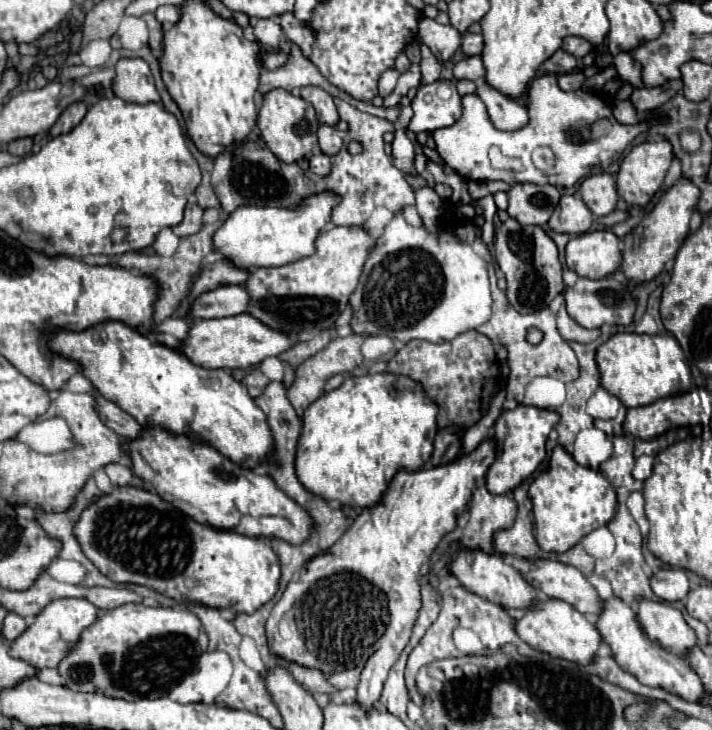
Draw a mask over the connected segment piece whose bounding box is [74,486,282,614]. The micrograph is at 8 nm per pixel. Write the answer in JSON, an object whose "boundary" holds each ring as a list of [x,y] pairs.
{"boundary":[[[130,486],[114,488],[112,494],[106,494],[82,512],[74,534],[84,554],[110,580],[120,584],[142,584],[174,598],[176,602],[196,602],[212,608],[230,608],[236,614],[252,614],[256,608],[272,600],[280,586],[280,560],[268,542],[248,538],[232,530],[216,530],[212,526],[198,524],[190,516],[172,508],[172,504],[162,500],[154,490]]]}

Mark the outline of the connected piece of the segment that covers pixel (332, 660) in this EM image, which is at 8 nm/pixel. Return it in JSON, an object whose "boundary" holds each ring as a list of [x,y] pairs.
{"boundary":[[[486,438],[484,442],[480,442],[476,450],[462,454],[452,464],[422,468],[414,472],[400,470],[388,484],[388,490],[384,492],[382,500],[372,508],[364,508],[354,518],[352,526],[330,548],[330,554],[320,552],[320,556],[314,556],[304,566],[300,578],[288,584],[266,624],[268,646],[272,648],[272,652],[286,660],[294,660],[302,666],[318,668],[324,674],[334,674],[366,664],[358,700],[360,704],[364,704],[364,708],[372,708],[380,698],[382,684],[392,664],[400,656],[398,652],[402,652],[404,646],[408,644],[412,626],[420,610],[418,570],[424,562],[430,560],[442,536],[456,528],[458,516],[470,506],[472,490],[476,486],[476,472],[486,472],[494,462],[494,458],[496,458],[496,440]]]}

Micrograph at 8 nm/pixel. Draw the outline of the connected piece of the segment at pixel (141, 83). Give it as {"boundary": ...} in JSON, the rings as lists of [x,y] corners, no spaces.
{"boundary":[[[122,58],[116,64],[114,94],[132,104],[160,102],[152,72],[142,58]]]}

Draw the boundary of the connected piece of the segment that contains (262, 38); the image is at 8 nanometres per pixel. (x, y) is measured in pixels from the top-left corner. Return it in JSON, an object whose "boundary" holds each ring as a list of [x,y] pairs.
{"boundary":[[[276,18],[258,20],[258,24],[254,26],[254,34],[264,48],[276,48],[278,50],[284,44],[284,32],[282,32],[282,26],[276,22]]]}

